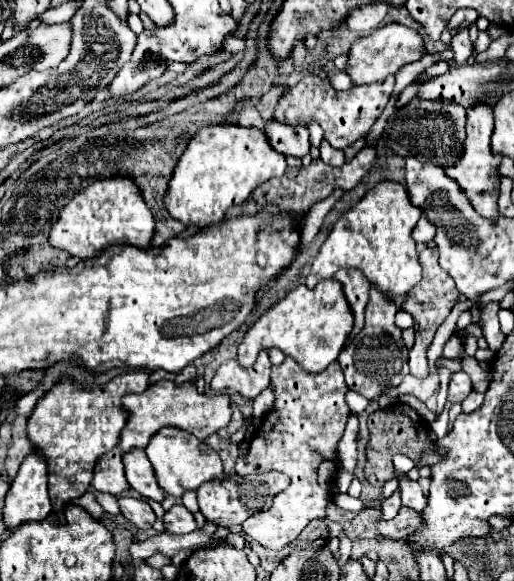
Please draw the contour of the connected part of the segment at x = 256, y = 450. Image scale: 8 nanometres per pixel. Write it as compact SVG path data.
M286 358L280 366L272 366L270 386L274 388L274 406L268 414L264 414L260 426L256 426L254 438L248 444L248 454L236 460L236 474L260 474L260 472L278 470L292 478L290 486L284 492L280 492L280 496L274 498L274 504L268 512L258 512L256 516L250 516L242 524L244 534L254 538L258 544L270 550L282 550L286 544L298 538L298 534L306 528L310 520L326 518L326 508L332 502L332 482L336 480L338 462L340 462L338 442L344 434L350 408L344 400L348 386L344 382L344 370L338 366L338 362L332 362L320 374L308 374L302 368L298 368L292 358Z

